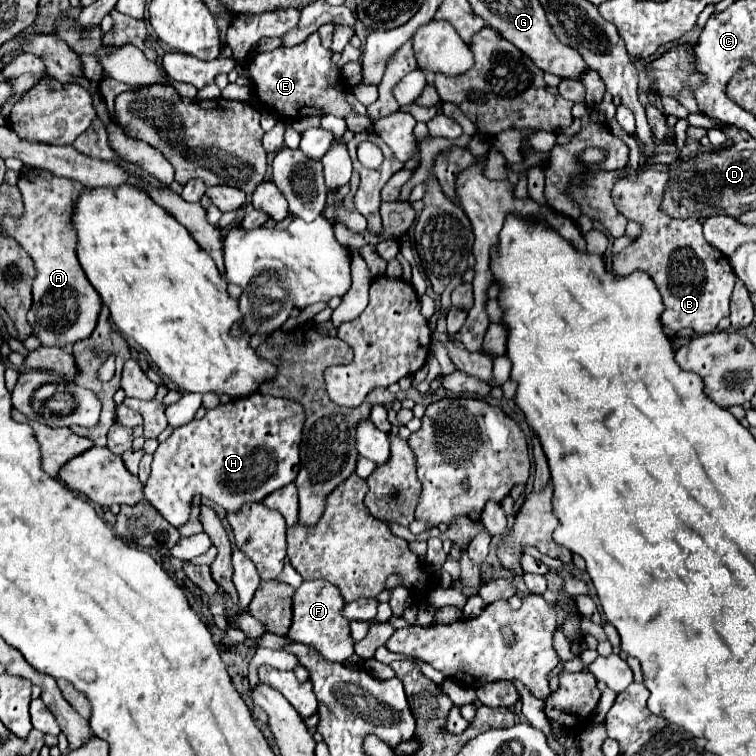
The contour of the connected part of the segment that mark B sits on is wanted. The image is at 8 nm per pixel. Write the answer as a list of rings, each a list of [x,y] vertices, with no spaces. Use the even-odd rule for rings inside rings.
[[[647,168],[645,172],[641,172],[635,182],[619,180],[615,184],[615,188],[611,192],[615,206],[629,220],[641,222],[643,232],[631,246],[627,246],[625,250],[621,250],[619,254],[613,256],[613,272],[619,276],[625,276],[625,274],[633,272],[635,268],[647,272],[655,280],[661,296],[663,296],[665,312],[663,312],[661,320],[663,320],[665,328],[669,328],[671,332],[679,332],[681,328],[693,328],[697,334],[707,334],[707,332],[713,332],[717,328],[717,322],[729,314],[729,296],[731,296],[731,290],[735,284],[735,274],[733,274],[729,260],[721,252],[717,252],[711,244],[707,244],[707,240],[703,238],[703,232],[701,232],[701,222],[697,218],[677,220],[661,210],[661,202],[663,202],[663,194],[665,194],[667,186],[669,186],[669,174],[657,172],[653,168]]]

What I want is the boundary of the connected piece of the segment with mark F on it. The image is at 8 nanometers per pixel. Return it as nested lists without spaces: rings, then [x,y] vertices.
[[[303,580],[301,586],[293,594],[293,622],[289,628],[289,640],[301,642],[313,650],[317,650],[329,662],[345,662],[353,656],[353,644],[349,630],[349,620],[341,616],[341,608],[345,600],[337,586],[325,580]]]

